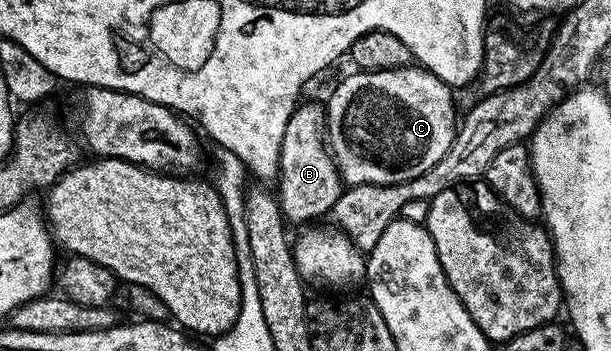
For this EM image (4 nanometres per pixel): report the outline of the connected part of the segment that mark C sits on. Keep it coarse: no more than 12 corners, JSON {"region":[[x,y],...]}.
{"region":[[353,70],[327,103],[346,185],[398,184],[453,141],[454,89]]}

